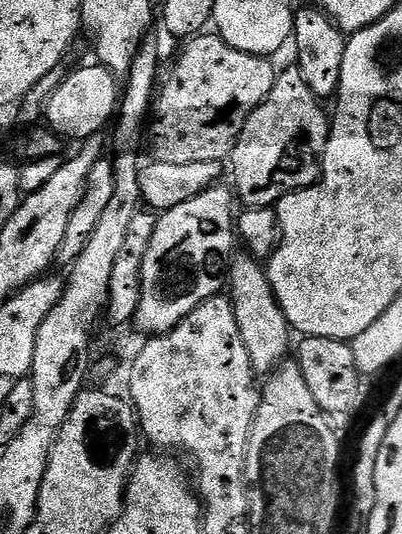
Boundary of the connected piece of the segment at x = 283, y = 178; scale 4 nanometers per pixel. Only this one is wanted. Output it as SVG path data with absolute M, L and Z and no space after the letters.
M291 67L284 73L282 70L276 76L273 91L269 91L267 98L249 115L229 158L229 165L235 168L234 192L246 208L274 207L285 195L307 189L322 177L323 152L329 132L329 113L323 110L323 105L320 97L313 95L309 83L305 83L305 75L301 75L298 67Z

